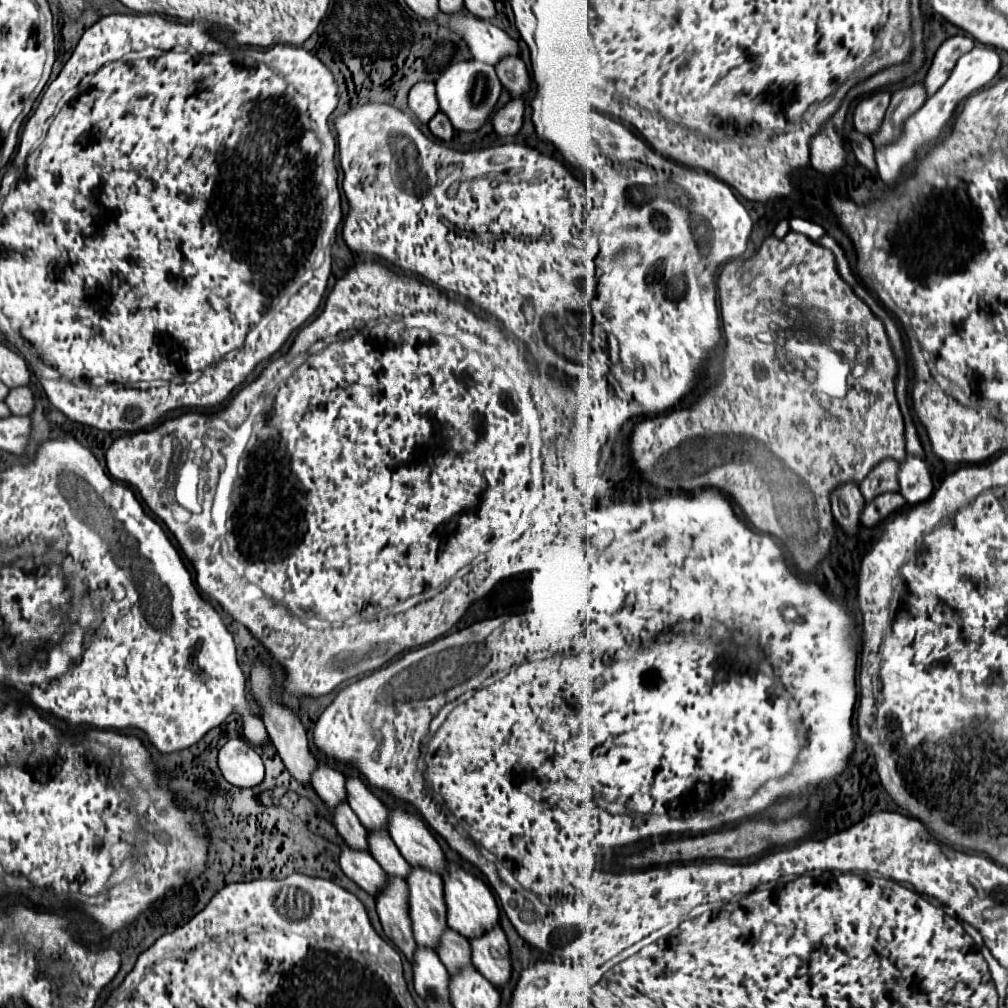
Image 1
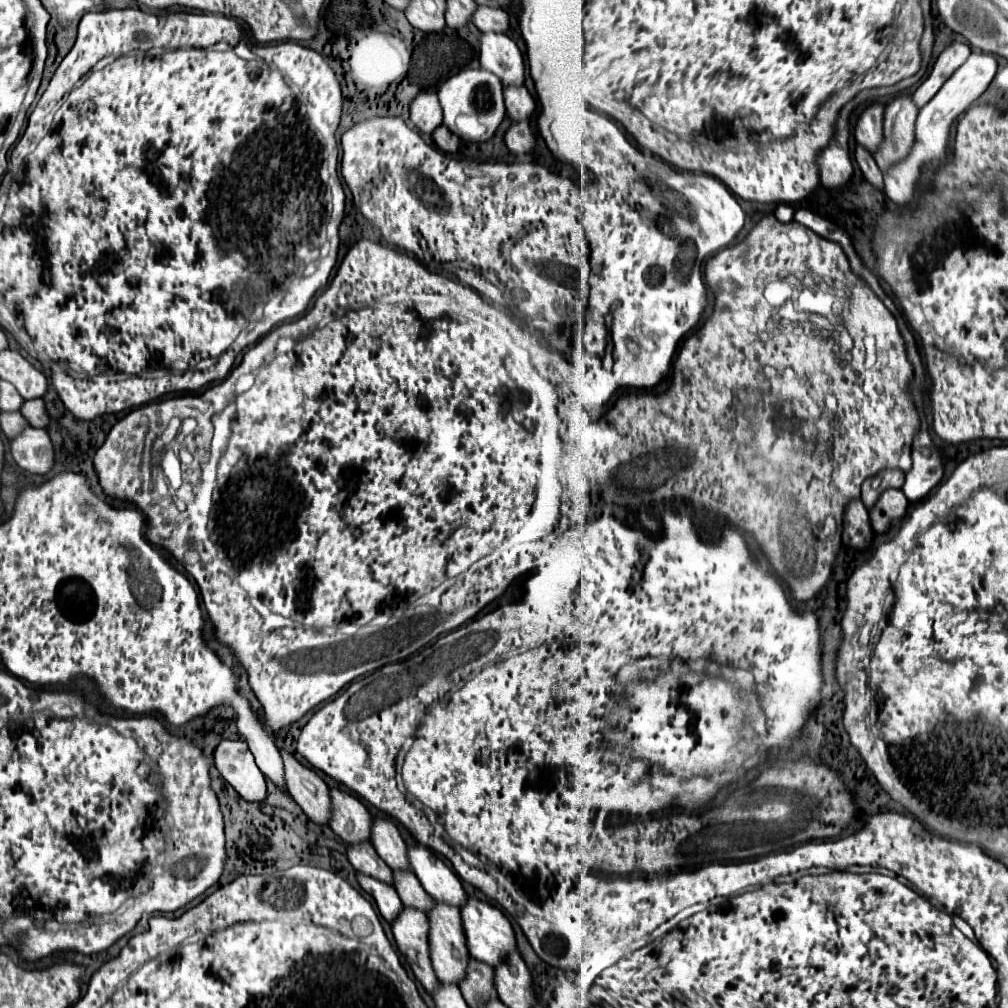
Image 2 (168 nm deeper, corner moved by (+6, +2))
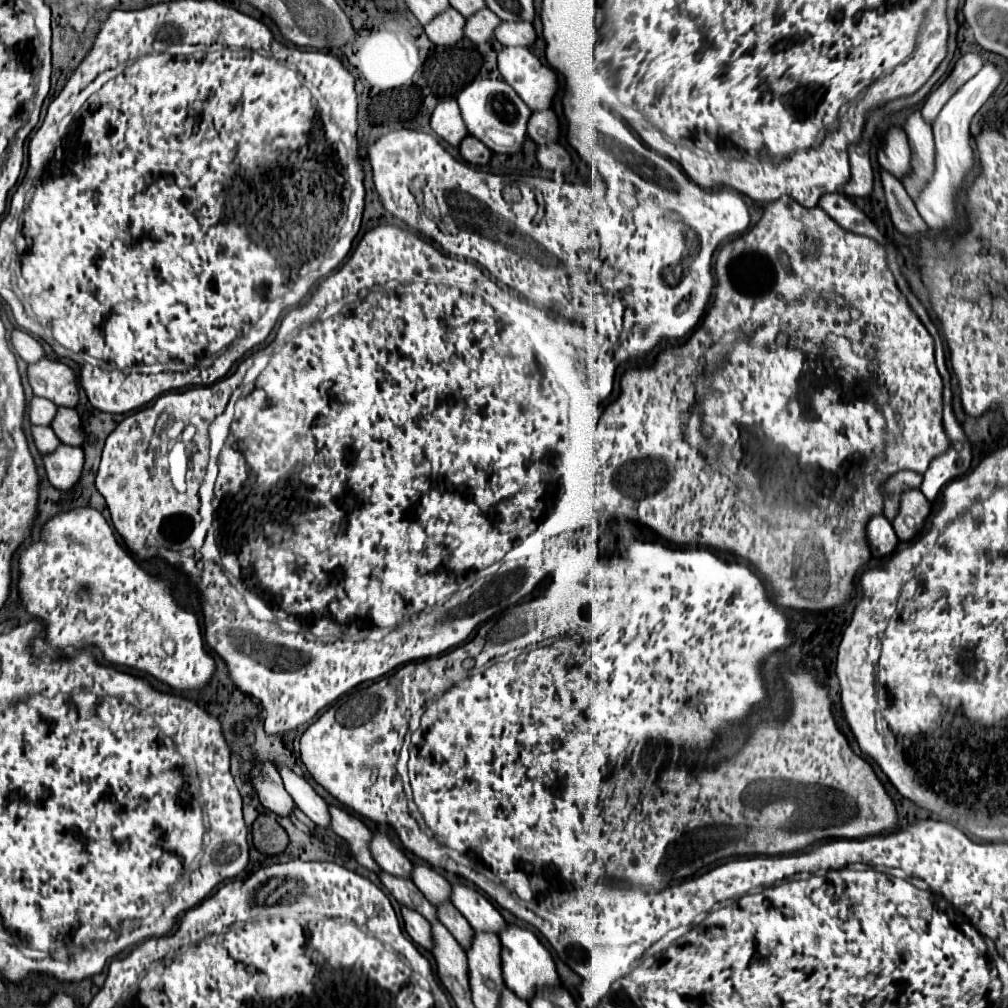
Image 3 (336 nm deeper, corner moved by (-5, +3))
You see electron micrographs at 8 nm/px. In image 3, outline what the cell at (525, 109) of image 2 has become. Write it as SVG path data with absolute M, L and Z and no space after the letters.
M551 108L541 112L531 112L531 120L527 124L527 134L537 144L551 144L559 138L559 120Z

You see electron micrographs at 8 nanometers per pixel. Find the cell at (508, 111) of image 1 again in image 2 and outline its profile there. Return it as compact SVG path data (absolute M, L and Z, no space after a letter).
M526 121L512 123L512 127L506 131L504 139L506 139L508 149L514 155L526 155L526 153L532 153L536 149L536 137Z

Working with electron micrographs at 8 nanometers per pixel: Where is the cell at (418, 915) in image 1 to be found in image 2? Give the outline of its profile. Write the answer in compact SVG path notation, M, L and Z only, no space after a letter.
M438 903L428 915L430 921L430 957L440 981L458 985L466 977L470 953L460 909Z

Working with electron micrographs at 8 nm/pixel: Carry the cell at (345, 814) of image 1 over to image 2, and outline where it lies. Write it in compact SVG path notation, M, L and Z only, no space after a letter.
M370 843L350 845L348 847L348 859L358 873L374 877L386 885L394 885L392 869L388 869L388 865L384 865L384 861L380 861L380 857L376 857L376 851Z

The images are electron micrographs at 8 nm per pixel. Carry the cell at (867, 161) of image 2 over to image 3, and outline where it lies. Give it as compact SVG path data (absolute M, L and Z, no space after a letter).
M881 168L881 182L883 182L887 208L889 208L889 214L891 214L891 220L895 224L895 228L899 232L903 232L905 236L915 236L915 234L925 232L927 224L919 216L913 200L905 192L901 180L895 178L891 172Z

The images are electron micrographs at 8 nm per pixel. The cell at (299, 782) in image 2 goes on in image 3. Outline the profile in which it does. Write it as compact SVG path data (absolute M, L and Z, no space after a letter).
M329 804L329 816L331 816L329 828L337 836L341 836L349 842L351 852L357 858L357 862L361 866L377 872L379 866L371 858L371 852L369 852L369 846L367 846L367 842L371 840L371 832L365 826L365 822L361 818L357 818L353 812L349 812L347 808L341 808L341 806L335 806L335 804Z

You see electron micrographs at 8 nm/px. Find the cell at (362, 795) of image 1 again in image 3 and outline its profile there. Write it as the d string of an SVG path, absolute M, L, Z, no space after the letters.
M413 864L411 880L415 882L415 886L423 892L423 896L425 896L431 904L437 906L437 904L449 900L449 894L451 894L449 882L447 882L441 874L437 874L431 866Z

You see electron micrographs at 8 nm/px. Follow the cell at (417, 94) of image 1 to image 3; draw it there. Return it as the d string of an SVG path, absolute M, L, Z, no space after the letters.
M443 100L435 106L431 114L431 128L451 146L459 146L459 142L467 136L467 128L461 120L459 106L455 100Z

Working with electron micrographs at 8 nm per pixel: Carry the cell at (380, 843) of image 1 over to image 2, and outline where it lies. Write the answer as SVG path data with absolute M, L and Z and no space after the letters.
M394 871L396 877L396 891L402 899L404 905L420 909L424 913L432 911L432 897L428 897L428 893L424 893L424 887L420 885L420 881L416 881L412 871Z

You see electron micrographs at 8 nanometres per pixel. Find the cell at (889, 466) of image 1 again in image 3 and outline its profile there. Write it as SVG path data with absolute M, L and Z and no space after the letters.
M901 470L885 480L885 484L881 486L881 494L883 494L883 516L887 520L893 520L899 510L901 492L909 488L919 488L921 480L923 480L921 474L911 470Z

